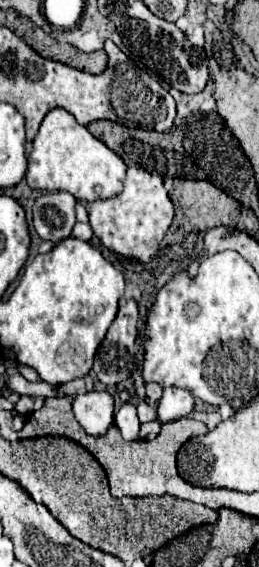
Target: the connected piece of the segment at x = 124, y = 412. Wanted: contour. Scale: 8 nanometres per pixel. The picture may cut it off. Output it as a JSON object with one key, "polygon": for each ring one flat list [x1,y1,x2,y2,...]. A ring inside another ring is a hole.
{"polygon":[[122,404,122,408,116,412,116,426,124,440,138,440,140,422,134,404]]}

